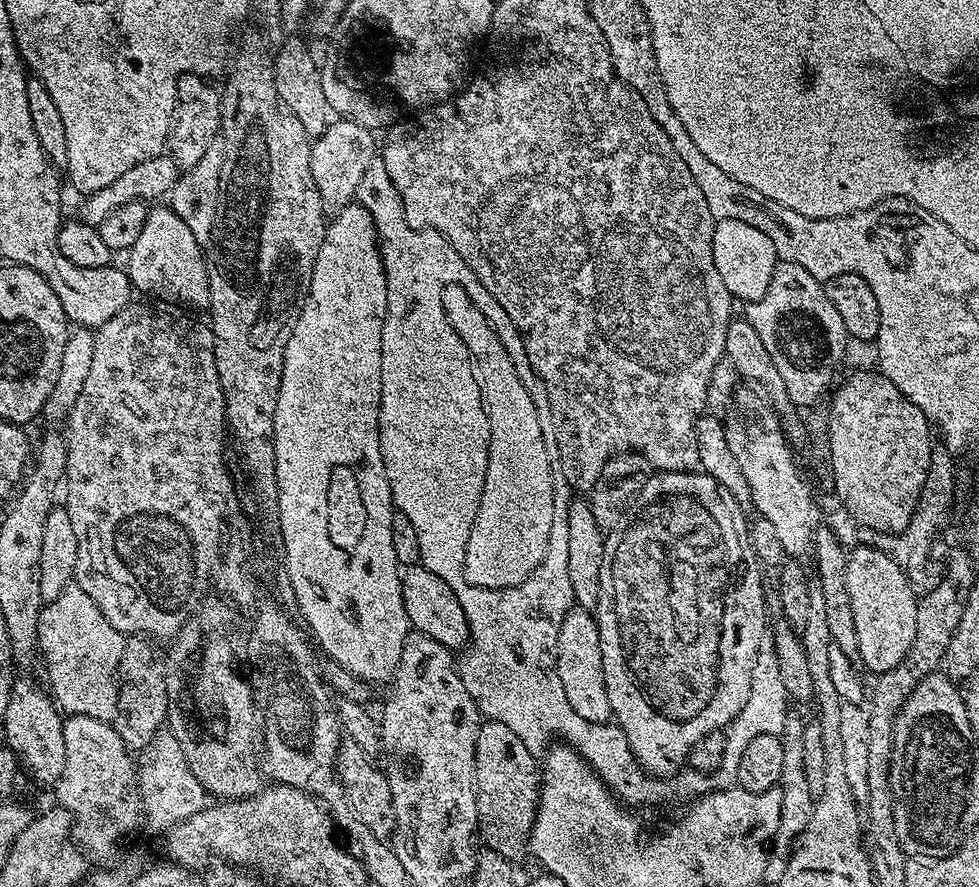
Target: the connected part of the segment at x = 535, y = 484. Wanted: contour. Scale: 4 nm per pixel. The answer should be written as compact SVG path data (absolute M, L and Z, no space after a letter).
M448 288L447 292L442 292L442 310L446 314L446 322L450 322L454 334L458 334L458 338L462 338L462 342L470 354L472 369L476 372L476 381L480 387L480 397L484 403L484 413L488 419L488 465L486 466L486 482L482 490L478 514L474 518L474 526L470 530L470 542L466 546L464 573L466 574L468 583L471 584L473 588L513 588L525 580L525 578L527 578L542 562L544 551L548 545L548 539L550 538L550 526L554 522L552 461L548 458L549 441L542 434L542 426L538 426L538 410L534 410L534 402L530 402L530 394L526 390L526 386L522 386L522 378L520 377L520 372L516 368L516 363L509 358L508 351L502 346L502 342L498 338L496 331L490 326L490 322L486 322L482 310L478 310L474 306L471 297L465 298L464 292L458 288Z

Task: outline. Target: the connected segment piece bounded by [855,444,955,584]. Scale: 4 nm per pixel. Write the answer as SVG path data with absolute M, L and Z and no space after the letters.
M943 444L933 445L931 452L931 468L928 471L926 482L919 494L919 502L916 511L907 523L906 529L893 533L876 531L872 527L857 527L856 542L861 547L882 551L892 561L898 562L903 572L915 583L922 582L926 578L930 556L934 546L934 538L944 526L950 516L950 510L954 502L954 460L955 457Z

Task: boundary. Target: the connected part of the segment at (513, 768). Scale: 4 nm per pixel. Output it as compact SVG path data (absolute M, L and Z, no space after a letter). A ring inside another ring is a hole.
M485 719L478 730L478 738L474 746L474 778L476 779L476 805L478 806L478 832L489 849L502 858L519 862L528 852L528 839L536 821L536 810L540 807L541 773L538 771L537 757L526 750L526 742L510 730L510 726L502 726L502 722Z

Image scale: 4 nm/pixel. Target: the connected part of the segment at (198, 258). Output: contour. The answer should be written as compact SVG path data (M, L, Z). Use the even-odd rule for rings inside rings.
M153 207L146 218L146 226L142 226L142 234L138 234L138 242L126 253L126 271L133 289L137 293L145 292L145 297L168 306L187 306L189 302L198 302L198 310L209 307L208 302L208 262L205 249L190 234L190 226L172 212L171 207Z

